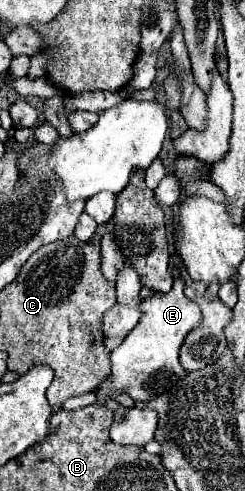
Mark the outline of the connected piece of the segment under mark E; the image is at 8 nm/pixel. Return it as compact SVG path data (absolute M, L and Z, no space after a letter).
M175 277L169 293L153 293L141 303L141 321L125 337L125 341L111 351L111 387L103 389L99 397L109 397L111 393L125 391L135 401L151 401L169 387L175 387L187 371L179 363L179 349L189 331L201 325L203 315L197 303L189 301L183 293L183 279Z

